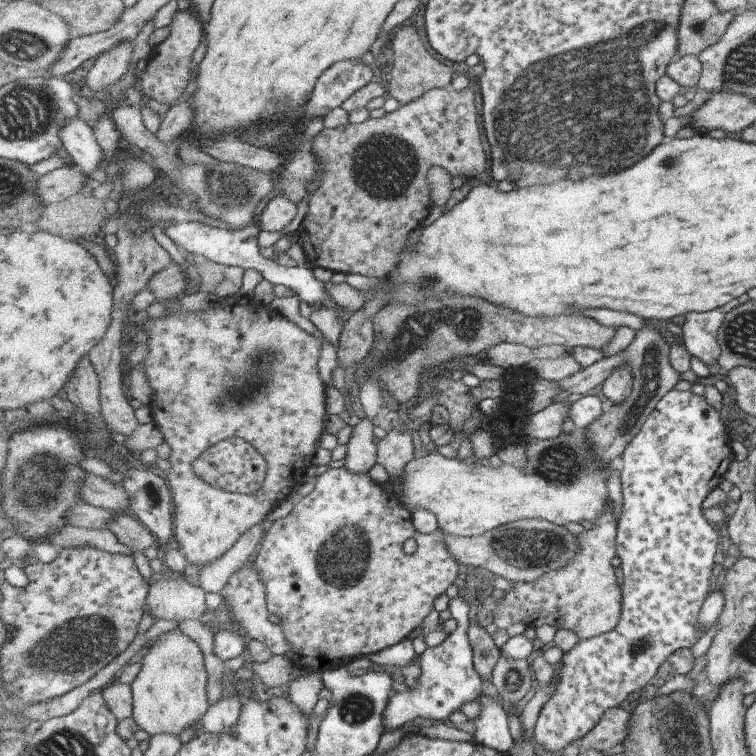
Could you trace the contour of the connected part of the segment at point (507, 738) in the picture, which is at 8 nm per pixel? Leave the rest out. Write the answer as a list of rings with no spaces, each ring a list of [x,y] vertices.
[[[488,694],[480,695],[478,701],[483,709],[481,715],[474,719],[477,725],[476,742],[499,751],[510,752],[516,738],[511,731],[506,706],[500,699]]]

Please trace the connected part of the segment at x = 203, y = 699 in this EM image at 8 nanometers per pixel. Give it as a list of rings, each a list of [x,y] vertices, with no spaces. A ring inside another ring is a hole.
[[[176,628],[157,638],[141,655],[143,669],[135,680],[134,718],[150,736],[164,733],[182,734],[186,728],[203,720],[211,710],[208,700],[208,670],[202,646]]]

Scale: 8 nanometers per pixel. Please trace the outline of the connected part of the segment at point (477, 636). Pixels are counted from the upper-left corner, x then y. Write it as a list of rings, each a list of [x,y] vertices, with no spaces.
[[[472,623],[469,626],[469,637],[475,650],[475,663],[483,678],[493,675],[496,665],[501,661],[501,648],[492,638],[492,634],[480,625]]]

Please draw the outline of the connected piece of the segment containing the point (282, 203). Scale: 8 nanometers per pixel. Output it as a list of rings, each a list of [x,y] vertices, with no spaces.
[[[283,194],[268,204],[264,216],[261,216],[260,224],[264,230],[284,230],[286,226],[290,226],[298,218],[298,214],[300,214],[298,203],[288,195]]]

